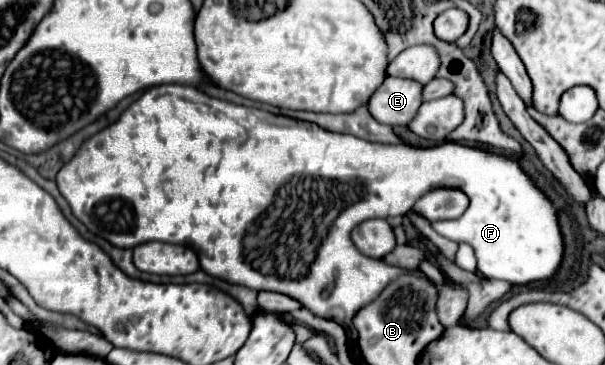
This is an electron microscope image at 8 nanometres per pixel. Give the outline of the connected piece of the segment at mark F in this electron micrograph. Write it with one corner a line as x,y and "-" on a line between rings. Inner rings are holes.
165,84
149,88
115,124
91,136
73,160
59,170
55,180
73,214
93,234
111,244
135,248
149,240
161,240
191,246
199,254
201,268
211,276
253,290
283,292
323,318
335,318
341,310
339,322
349,330
351,340
355,338
355,314
407,272
407,268
363,256
349,238
349,232
367,220
367,214
375,214
379,194
387,194
387,188
403,190
403,194
387,194
387,218
405,216
415,200
429,190
459,188
469,196
465,220
457,222
457,226
441,226
449,240
465,242
459,244
455,254
455,266
461,270
525,286
553,278
565,256
555,204
513,156
461,144
415,148
369,142
351,134
323,130
311,122
237,106
191,86

